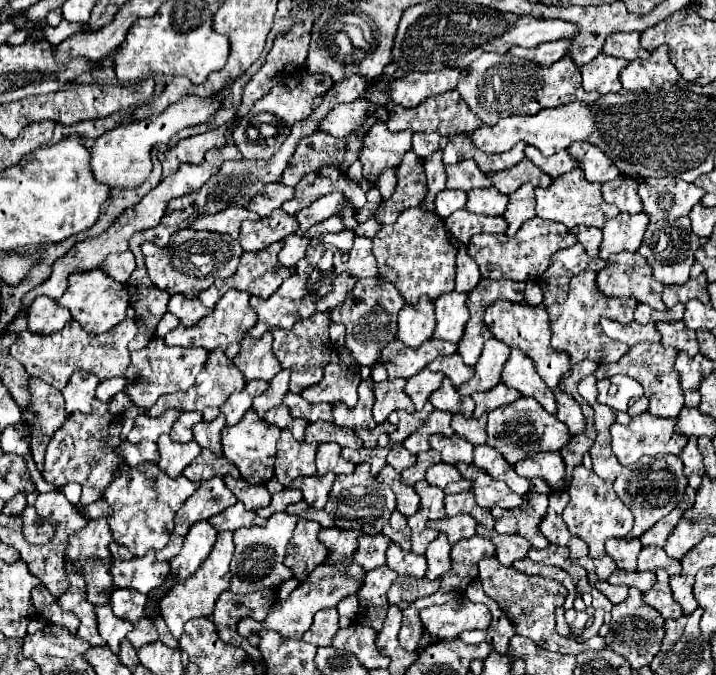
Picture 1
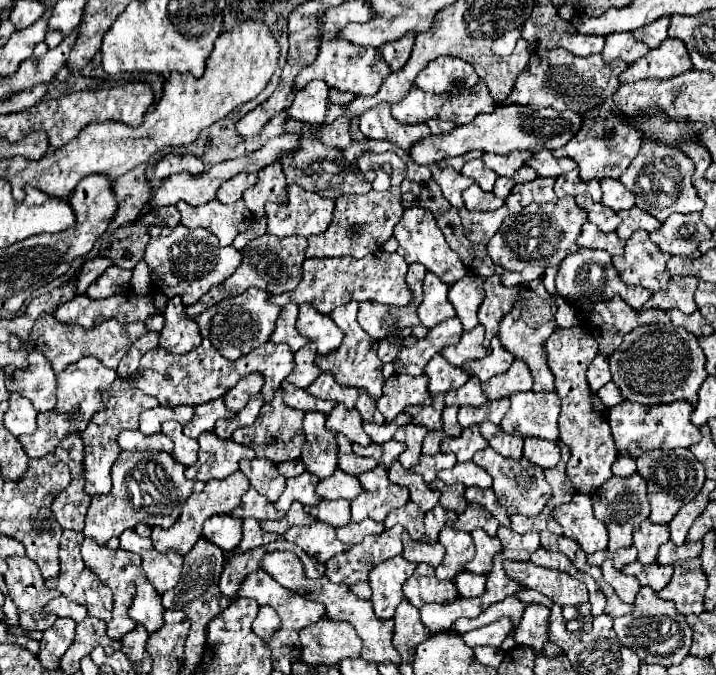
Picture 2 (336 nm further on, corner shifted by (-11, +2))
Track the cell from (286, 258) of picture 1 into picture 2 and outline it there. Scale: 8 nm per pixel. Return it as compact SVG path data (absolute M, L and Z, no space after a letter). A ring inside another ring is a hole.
M391 187L389 191L377 193L377 191L369 191L367 195L341 195L339 199L345 201L337 201L337 203L345 203L345 205L337 205L335 207L335 217L329 225L329 229L321 235L315 235L309 241L305 255L307 257L343 257L351 256L355 259L361 259L365 255L369 255L371 251L379 251L383 247L383 243L393 237L393 227L399 223L399 219L403 217L403 205L401 205L401 189L399 187Z

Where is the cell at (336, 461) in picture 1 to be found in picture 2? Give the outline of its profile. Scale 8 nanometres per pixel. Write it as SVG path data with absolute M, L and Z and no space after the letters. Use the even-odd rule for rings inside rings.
M337 435L337 455L339 455L339 469L349 473L349 475L361 475L365 471L371 471L375 469L375 459L369 459L369 457L357 457L351 449L351 443L345 435Z

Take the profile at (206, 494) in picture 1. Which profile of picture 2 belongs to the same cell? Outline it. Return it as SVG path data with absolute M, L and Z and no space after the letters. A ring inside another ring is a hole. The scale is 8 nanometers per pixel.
M235 471L233 475L229 475L227 479L213 479L213 481L207 481L205 483L205 489L201 493L195 493L187 499L187 503L183 505L183 511L179 515L179 519L175 521L175 525L171 529L159 529L159 527L153 527L153 533L151 533L151 541L155 545L155 549L159 553L177 553L181 557L185 557L191 547L197 543L197 539L201 537L201 527L203 527L203 521L213 517L213 515L225 515L225 513L231 513L239 503L241 503L241 497L243 493L249 489L249 481L247 477L241 473L241 471Z

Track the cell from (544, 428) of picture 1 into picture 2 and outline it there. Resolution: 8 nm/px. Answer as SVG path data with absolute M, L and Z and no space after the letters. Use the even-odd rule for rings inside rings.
M515 393L509 397L511 409L501 421L501 429L525 437L557 441L559 429L559 395L557 393Z

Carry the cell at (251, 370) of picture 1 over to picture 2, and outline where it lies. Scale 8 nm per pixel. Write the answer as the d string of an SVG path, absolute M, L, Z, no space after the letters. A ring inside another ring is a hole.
M287 303L281 309L279 319L277 319L277 325L275 325L275 331L271 333L271 339L269 339L273 343L287 343L293 353L297 353L307 343L307 339L303 339L303 335L299 335L295 331L297 311L299 311L299 307L295 303Z

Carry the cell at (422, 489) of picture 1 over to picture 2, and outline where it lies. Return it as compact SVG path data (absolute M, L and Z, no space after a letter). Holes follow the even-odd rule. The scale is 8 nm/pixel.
M439 483L439 491L441 491L441 499L439 505L445 509L451 509L455 513L463 513L467 507L467 501L463 497L465 493L465 485L457 483L457 485L443 485Z

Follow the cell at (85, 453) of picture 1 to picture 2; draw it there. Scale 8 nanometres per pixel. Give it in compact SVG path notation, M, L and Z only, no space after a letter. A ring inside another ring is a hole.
M117 377L111 387L107 391L103 391L103 403L105 409L95 413L89 421L89 425L85 427L85 431L81 431L81 439L85 445L85 453L83 453L83 477L85 477L85 493L87 495L107 495L111 491L111 467L117 461L121 447L117 443L117 435L123 429L137 429L139 427L139 415L145 409L153 409L159 405L157 399L151 399L149 395L143 395L129 379Z

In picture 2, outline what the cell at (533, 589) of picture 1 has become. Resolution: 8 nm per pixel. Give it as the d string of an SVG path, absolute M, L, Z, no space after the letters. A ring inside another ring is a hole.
M503 561L505 573L509 579L517 581L519 585L543 593L547 599L551 599L557 605L581 605L589 599L587 587L581 579L575 579L561 571L551 571L545 567L539 567L531 561L519 563L519 561Z

